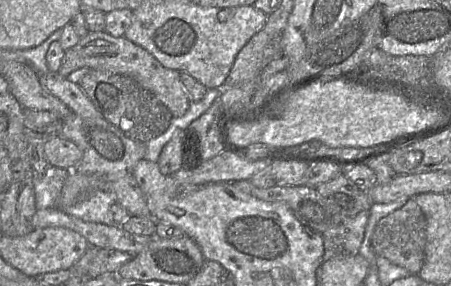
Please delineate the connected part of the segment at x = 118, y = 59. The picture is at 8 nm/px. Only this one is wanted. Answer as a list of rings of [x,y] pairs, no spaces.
[[[105,30],[89,32],[80,38],[77,45],[65,51],[58,74],[67,78],[73,71],[83,67],[135,79],[144,89],[155,95],[169,109],[174,118],[184,115],[191,103],[179,77],[179,72],[164,67],[150,52],[124,36],[114,37]]]

